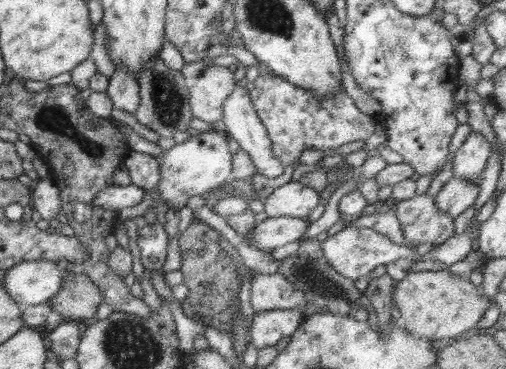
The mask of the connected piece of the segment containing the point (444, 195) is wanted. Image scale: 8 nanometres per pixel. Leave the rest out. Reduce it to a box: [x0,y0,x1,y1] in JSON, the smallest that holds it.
[435,177,481,219]

